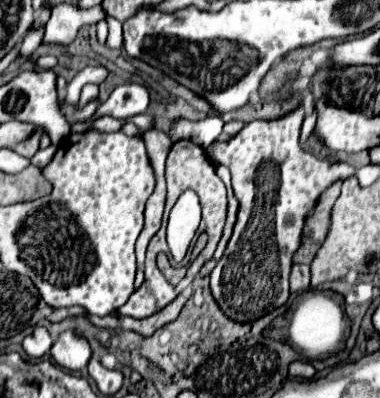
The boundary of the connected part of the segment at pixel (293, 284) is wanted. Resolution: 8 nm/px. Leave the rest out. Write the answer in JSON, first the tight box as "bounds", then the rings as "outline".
{"bounds":[290,265,310,291],"outline":[[[292,265],[292,273],[290,273],[290,289],[292,291],[304,291],[310,285],[310,267],[308,265]]]}

